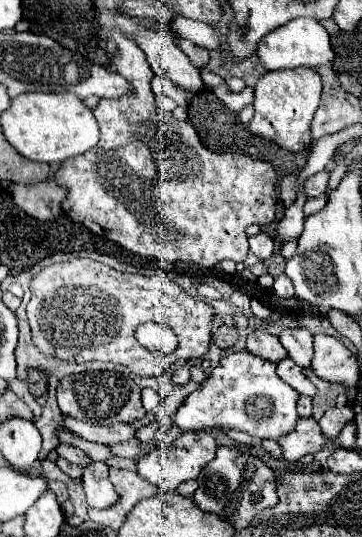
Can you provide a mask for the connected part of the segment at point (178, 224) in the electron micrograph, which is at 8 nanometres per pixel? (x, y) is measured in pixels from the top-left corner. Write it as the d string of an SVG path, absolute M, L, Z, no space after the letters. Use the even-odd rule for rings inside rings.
M103 29L101 35L109 37L119 47L119 55L113 65L119 69L119 75L127 77L127 81L135 85L135 93L117 98L99 97L99 105L93 109L101 127L99 143L91 151L65 161L53 173L53 181L67 189L67 197L61 203L63 211L75 223L85 225L99 237L119 243L139 257L153 257L169 263L185 261L201 267L213 267L223 259L243 263L249 251L245 233L247 225L267 225L275 219L275 169L267 161L255 161L245 153L209 151L199 143L191 123L177 121L171 113L165 117L165 113L155 109L153 101L149 101L149 83L155 73L135 41L123 37L117 29Z

